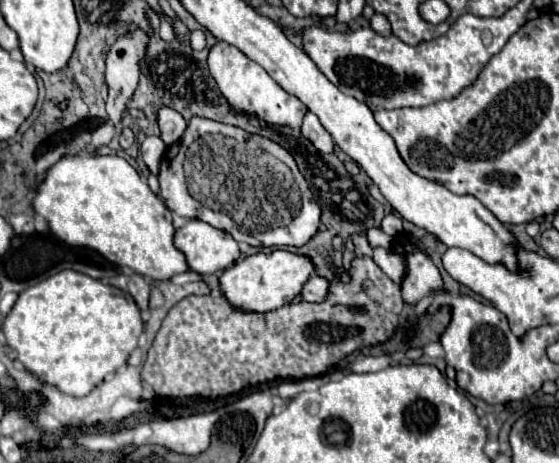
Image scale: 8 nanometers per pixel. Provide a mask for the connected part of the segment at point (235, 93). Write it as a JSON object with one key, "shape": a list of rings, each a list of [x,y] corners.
{"shape":[[[218,41],[210,48],[207,62],[209,71],[231,110],[235,110],[237,114],[257,116],[259,120],[273,126],[301,128],[307,106],[297,96],[285,92],[257,62],[249,60],[241,50],[227,42]]]}

